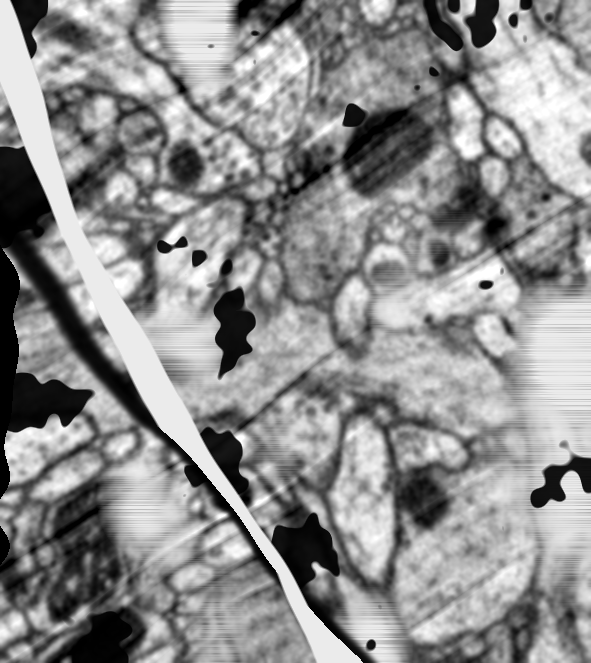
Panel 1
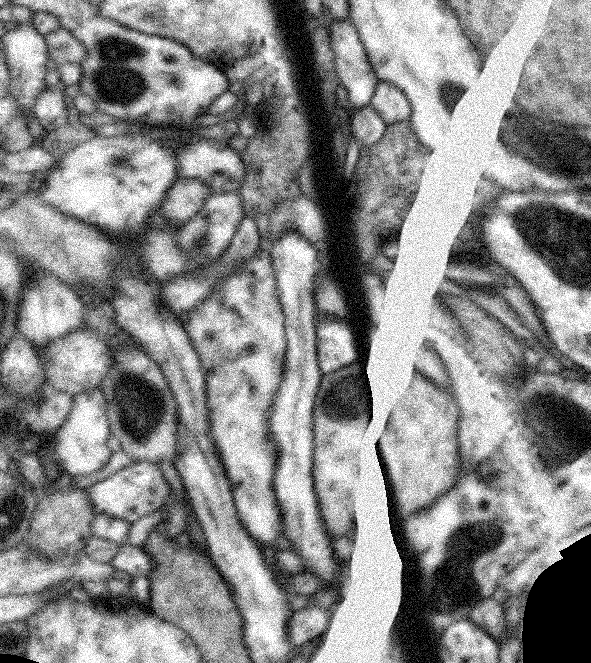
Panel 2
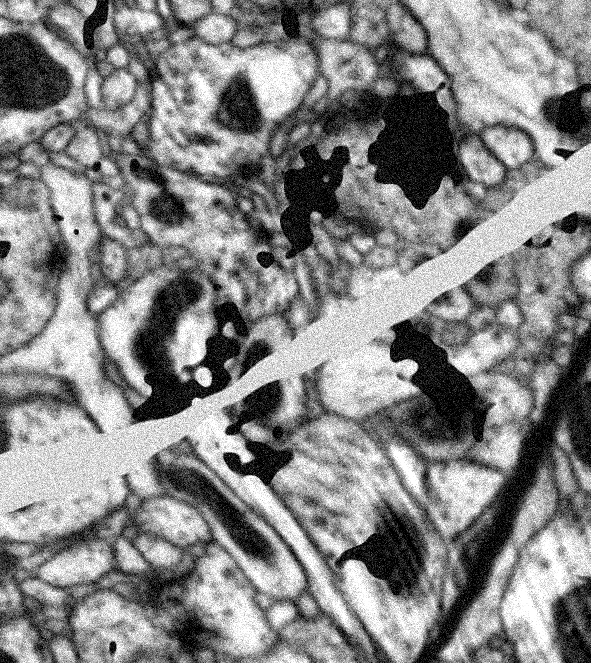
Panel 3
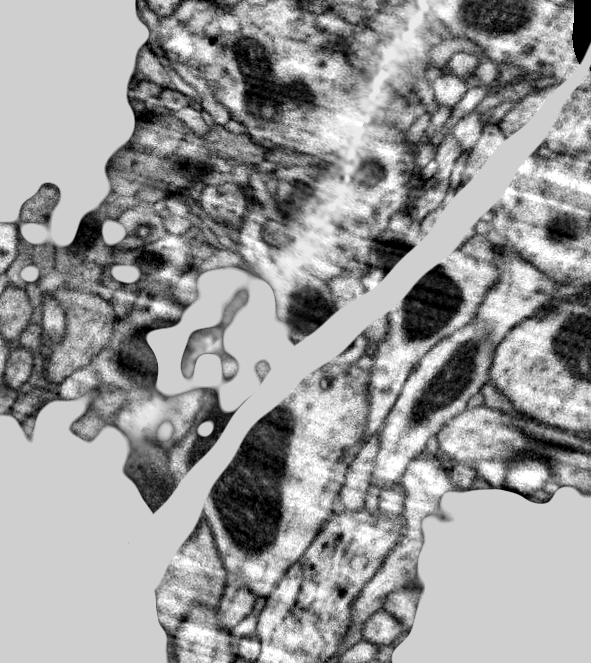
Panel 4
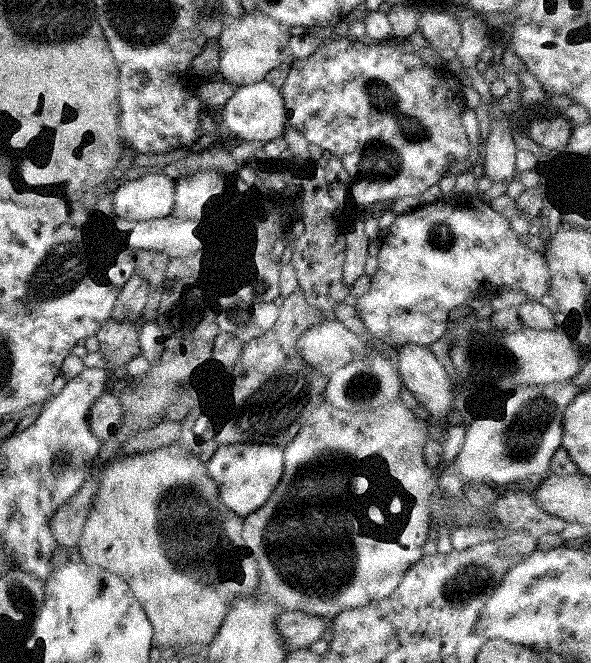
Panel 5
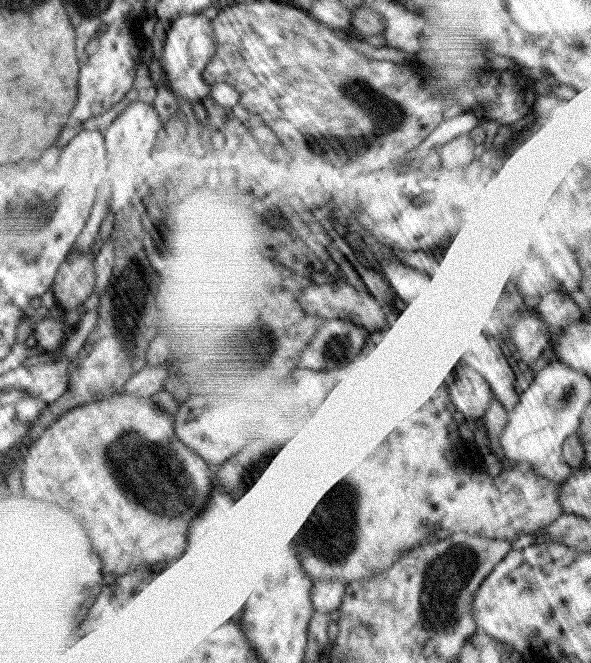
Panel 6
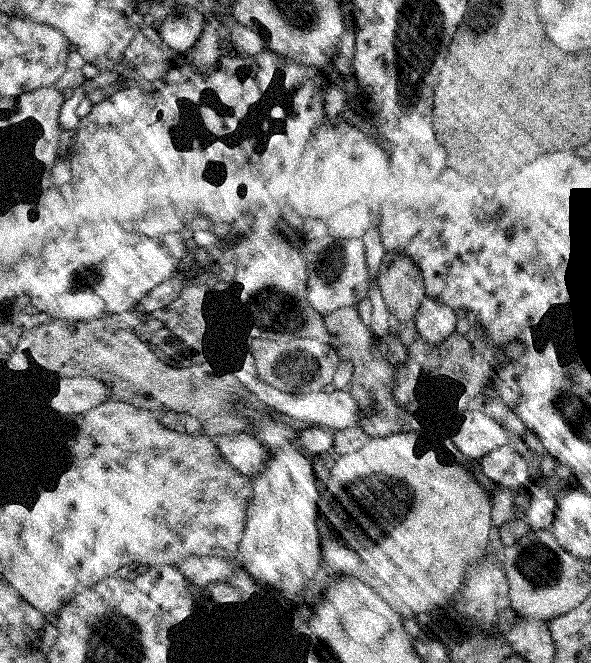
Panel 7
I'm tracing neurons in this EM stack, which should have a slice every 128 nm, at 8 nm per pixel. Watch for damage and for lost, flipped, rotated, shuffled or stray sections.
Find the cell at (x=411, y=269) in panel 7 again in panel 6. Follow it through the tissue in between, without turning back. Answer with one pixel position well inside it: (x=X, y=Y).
(x=73, y=283)

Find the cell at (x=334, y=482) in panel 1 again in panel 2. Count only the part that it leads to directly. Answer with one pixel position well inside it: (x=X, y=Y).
(x=291, y=419)

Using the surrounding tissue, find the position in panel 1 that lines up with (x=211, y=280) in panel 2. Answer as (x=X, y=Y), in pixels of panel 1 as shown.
(x=269, y=369)

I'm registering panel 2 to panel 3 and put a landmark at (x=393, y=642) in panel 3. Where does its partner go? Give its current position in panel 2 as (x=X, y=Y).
(x=242, y=478)

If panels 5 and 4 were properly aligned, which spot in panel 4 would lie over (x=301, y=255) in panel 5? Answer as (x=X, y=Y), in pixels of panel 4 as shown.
(x=192, y=202)

